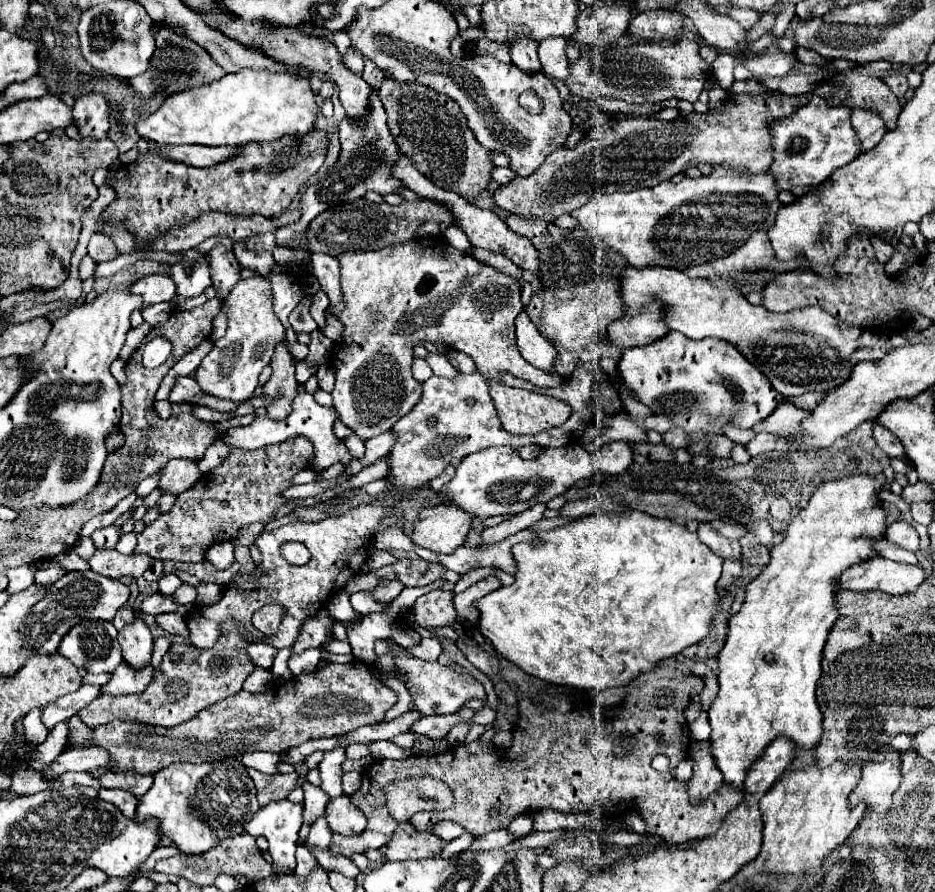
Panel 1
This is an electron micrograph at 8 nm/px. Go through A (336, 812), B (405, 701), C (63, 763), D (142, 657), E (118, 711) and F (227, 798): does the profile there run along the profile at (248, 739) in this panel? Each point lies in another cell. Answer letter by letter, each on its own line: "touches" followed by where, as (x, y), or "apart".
A: apart
B: touches (390, 687)
C: touches (102, 749)
D: apart
E: touches (168, 726)
F: touches (196, 763)

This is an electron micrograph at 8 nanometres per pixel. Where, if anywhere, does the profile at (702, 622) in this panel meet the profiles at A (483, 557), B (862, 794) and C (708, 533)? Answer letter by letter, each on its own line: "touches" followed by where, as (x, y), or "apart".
A: touches (522, 542)
B: apart
C: touches (708, 547)

